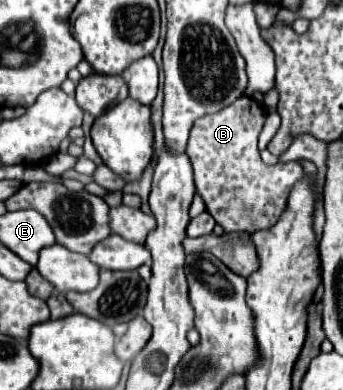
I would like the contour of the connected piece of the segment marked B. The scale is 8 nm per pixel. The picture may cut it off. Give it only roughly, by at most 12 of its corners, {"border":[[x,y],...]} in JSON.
{"border":[[241,95],[191,127],[197,195],[225,233],[273,227],[299,161],[261,161]]}

